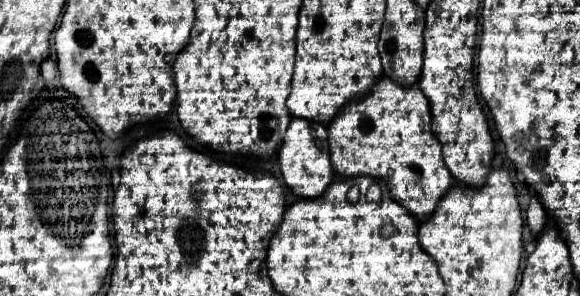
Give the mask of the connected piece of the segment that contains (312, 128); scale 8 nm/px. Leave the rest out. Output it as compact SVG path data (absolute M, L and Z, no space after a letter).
M293 118L285 140L279 150L279 166L283 174L285 186L299 198L317 198L327 190L333 182L333 170L329 162L329 146L327 146L327 128L319 122L309 122L303 118Z

